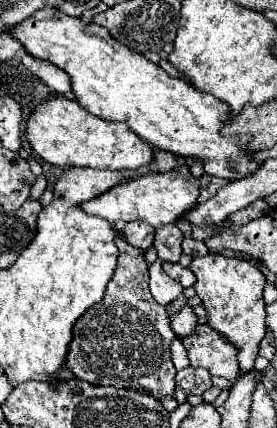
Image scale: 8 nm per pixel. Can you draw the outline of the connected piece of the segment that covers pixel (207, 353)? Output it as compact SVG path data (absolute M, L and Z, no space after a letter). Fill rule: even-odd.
M198 326L196 334L184 340L184 346L188 350L190 366L202 366L212 376L222 376L230 382L240 376L238 350L210 326Z

